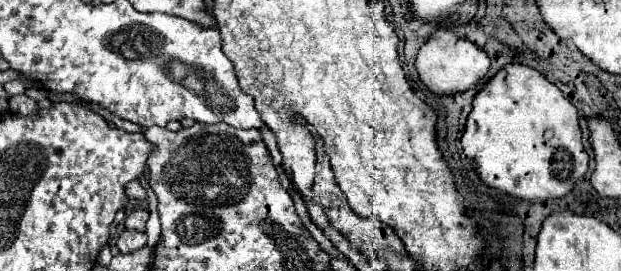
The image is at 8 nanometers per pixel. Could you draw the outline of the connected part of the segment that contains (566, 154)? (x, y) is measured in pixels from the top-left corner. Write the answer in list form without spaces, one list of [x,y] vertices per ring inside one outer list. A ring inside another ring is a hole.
[[[508,64],[476,96],[462,134],[466,158],[476,162],[480,180],[526,204],[564,198],[588,172],[576,106],[538,70]]]

